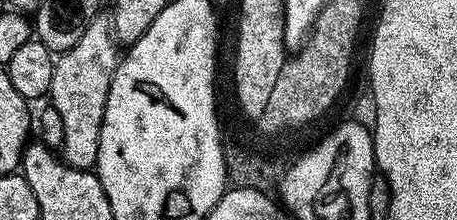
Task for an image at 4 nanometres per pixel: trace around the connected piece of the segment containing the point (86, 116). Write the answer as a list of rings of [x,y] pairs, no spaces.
[[[96,17],[91,21],[84,37],[70,51],[65,52],[54,64],[54,76],[48,96],[49,102],[64,117],[64,141],[61,150],[66,151],[64,159],[75,169],[90,169],[97,164],[100,149],[99,123],[104,121],[104,105],[110,88],[108,67],[98,60],[98,55],[106,55],[112,44],[112,31],[107,20]]]

